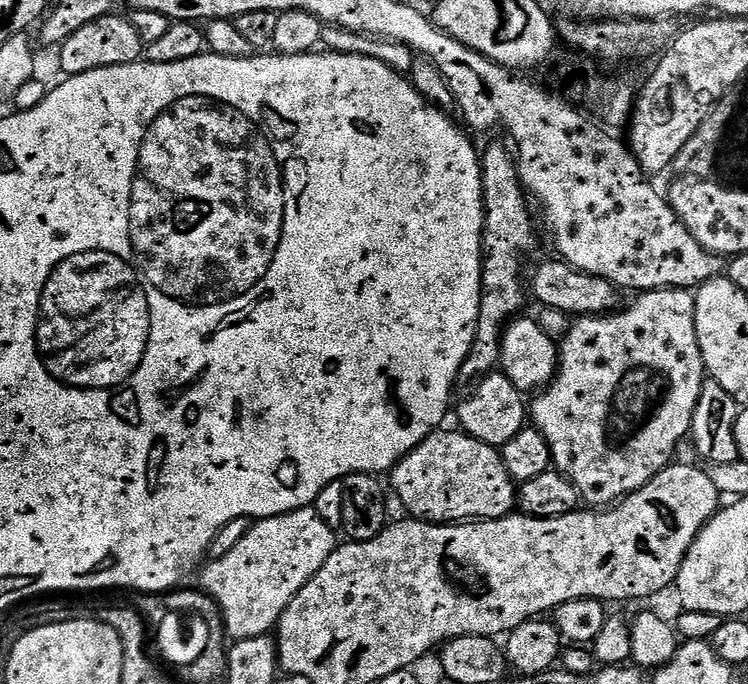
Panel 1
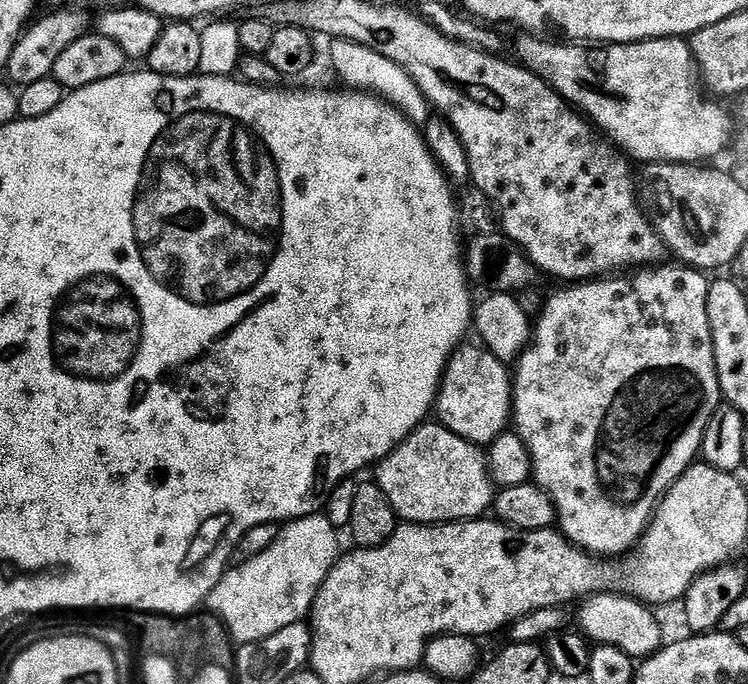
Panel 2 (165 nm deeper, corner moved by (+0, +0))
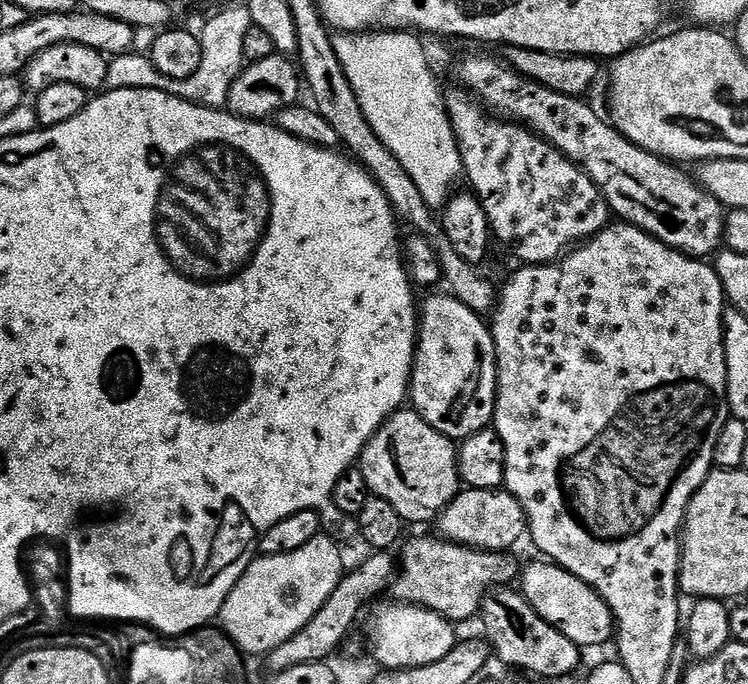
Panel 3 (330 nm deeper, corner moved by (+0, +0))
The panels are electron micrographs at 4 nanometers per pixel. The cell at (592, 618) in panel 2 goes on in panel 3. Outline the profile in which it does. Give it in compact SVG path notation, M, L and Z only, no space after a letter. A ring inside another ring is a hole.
M543 562L544 564L523 565L518 576L518 588L528 600L530 606L542 618L556 627L571 642L576 643L581 650L596 648L613 639L614 621L612 611L607 602L596 593L590 585L582 582L574 574L570 574L559 564Z

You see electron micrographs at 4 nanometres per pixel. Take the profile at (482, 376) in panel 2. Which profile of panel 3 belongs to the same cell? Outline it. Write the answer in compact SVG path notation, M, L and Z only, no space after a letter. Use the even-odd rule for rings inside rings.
M443 294L444 296L428 296L418 308L418 339L416 341L416 357L412 359L412 383L410 385L410 404L421 418L430 426L434 426L434 430L438 430L444 436L448 436L453 442L463 442L468 437L487 429L493 423L496 415L496 347L494 346L494 338L492 337L492 329L487 323L482 321L481 313L470 310L470 306L466 306L462 302L458 302L458 298L451 294Z

